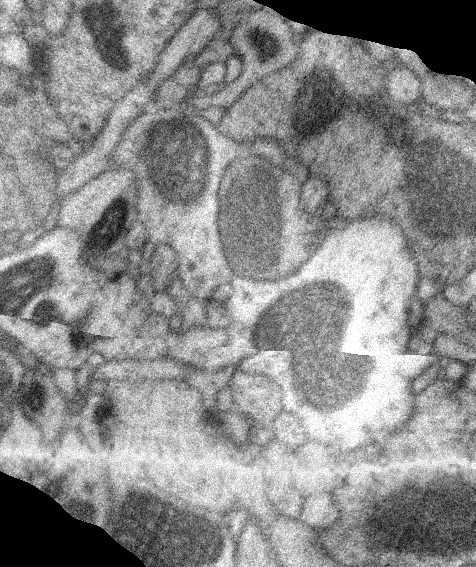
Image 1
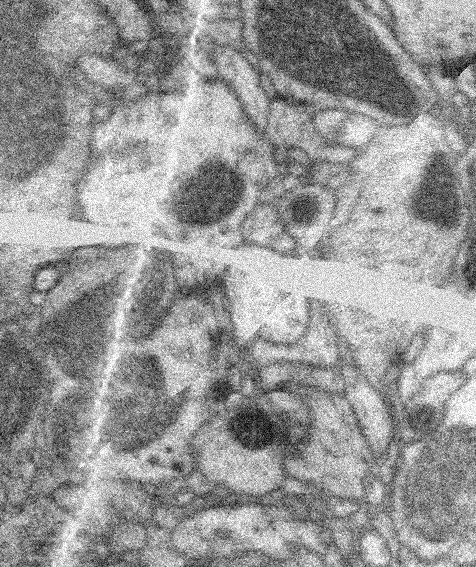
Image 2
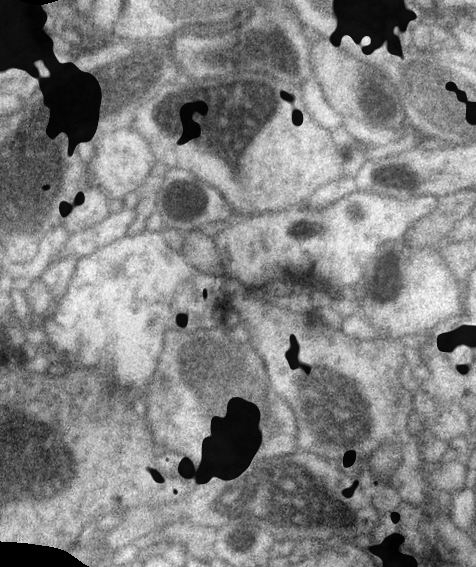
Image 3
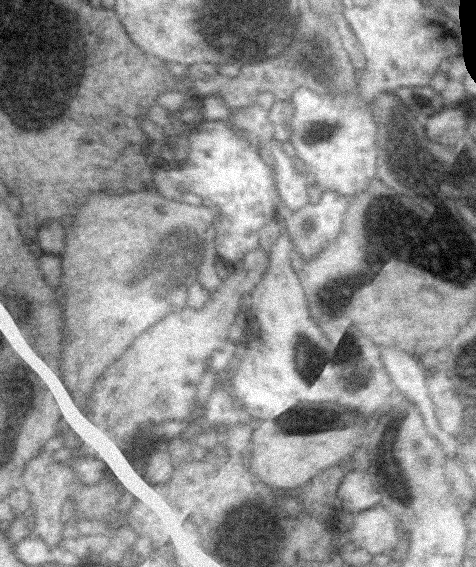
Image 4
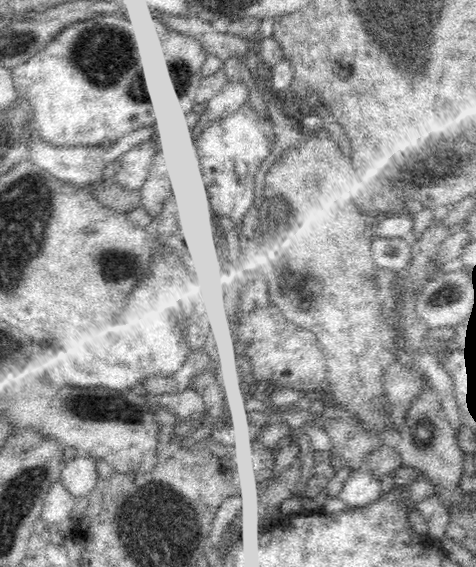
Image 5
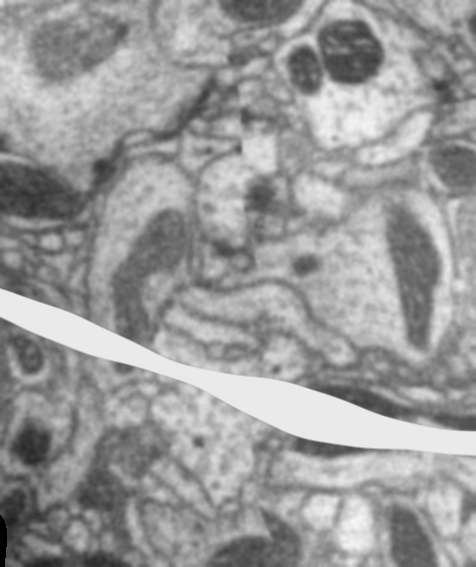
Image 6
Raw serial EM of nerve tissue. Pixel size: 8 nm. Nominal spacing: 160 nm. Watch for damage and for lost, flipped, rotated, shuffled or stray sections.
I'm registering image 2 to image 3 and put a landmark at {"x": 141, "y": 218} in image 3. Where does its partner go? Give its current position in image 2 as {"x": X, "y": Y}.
{"x": 279, "y": 173}

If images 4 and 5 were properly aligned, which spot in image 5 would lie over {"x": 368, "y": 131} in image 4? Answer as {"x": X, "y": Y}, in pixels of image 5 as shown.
{"x": 64, "y": 85}

